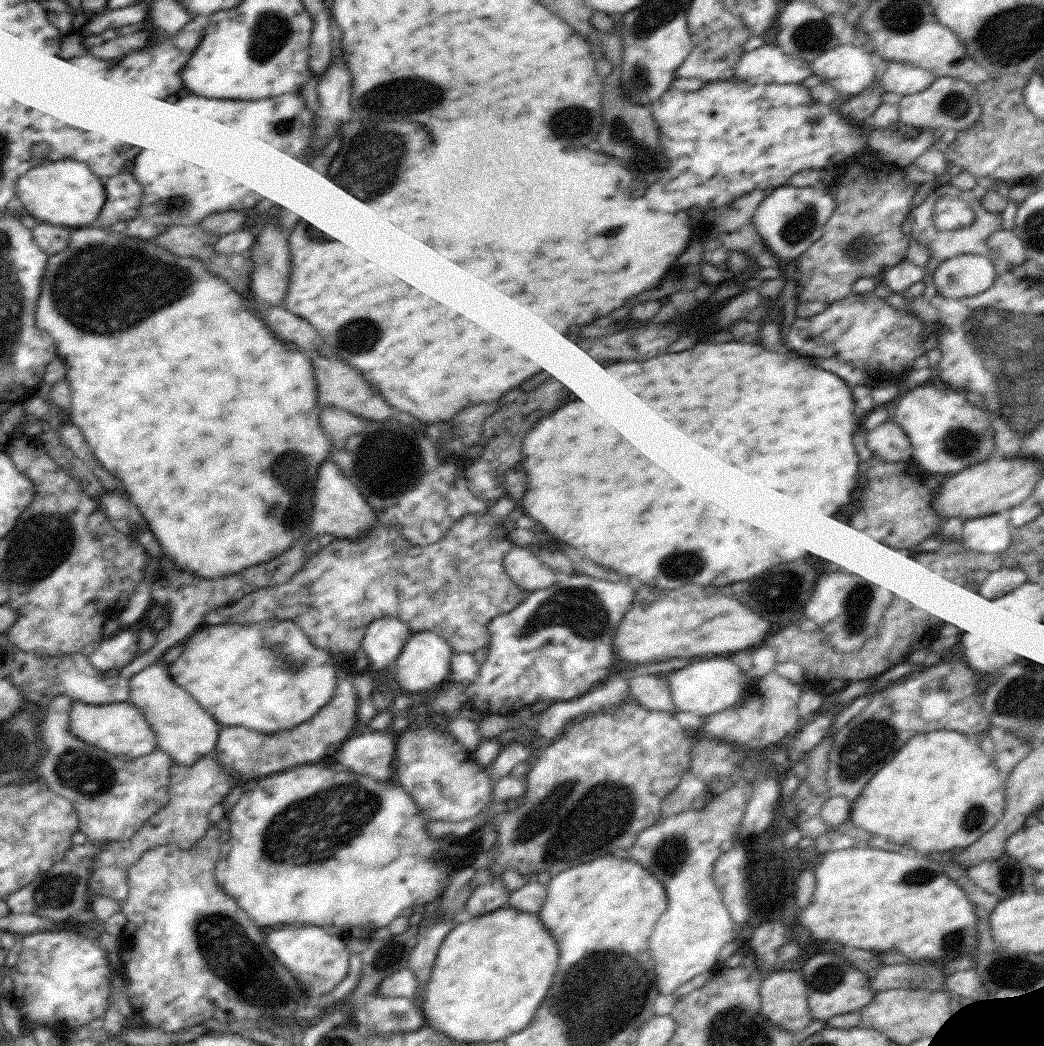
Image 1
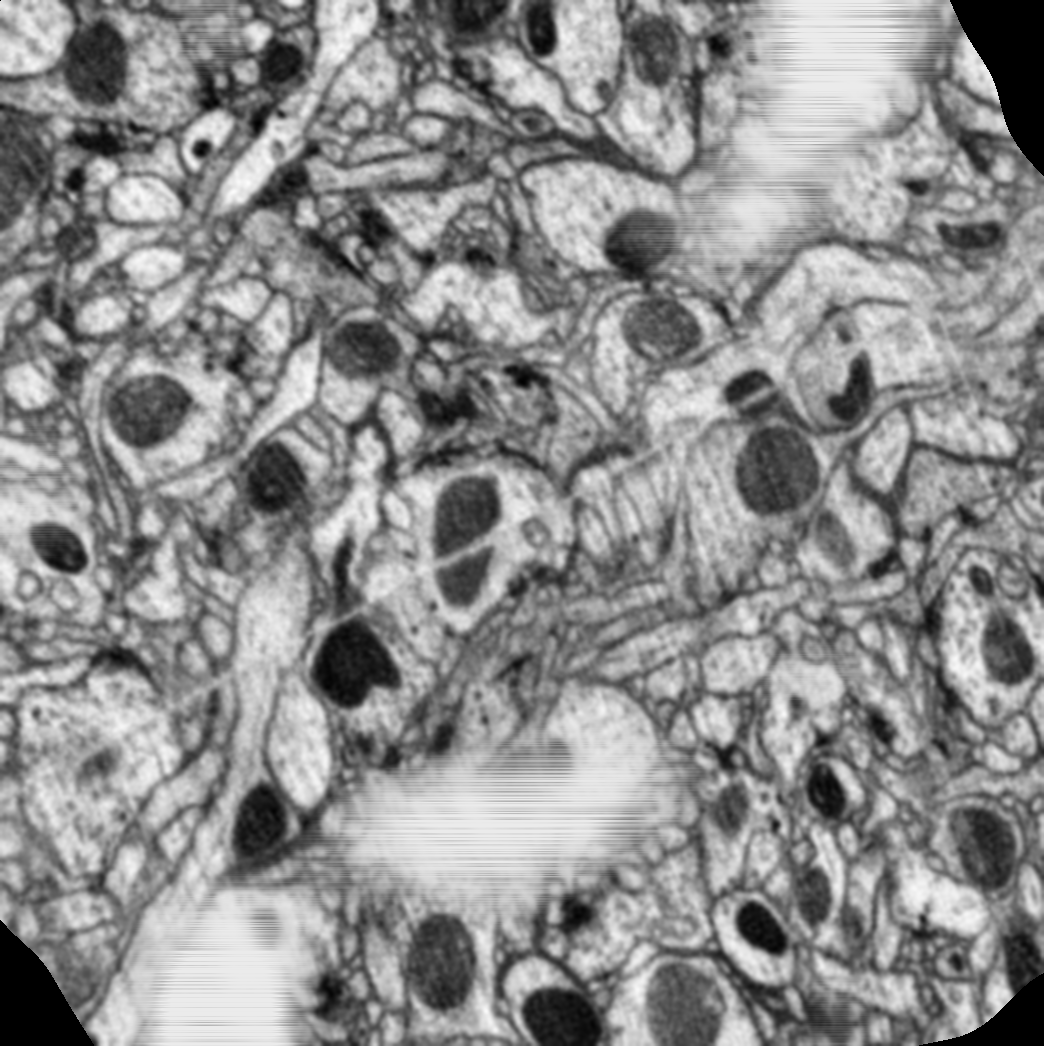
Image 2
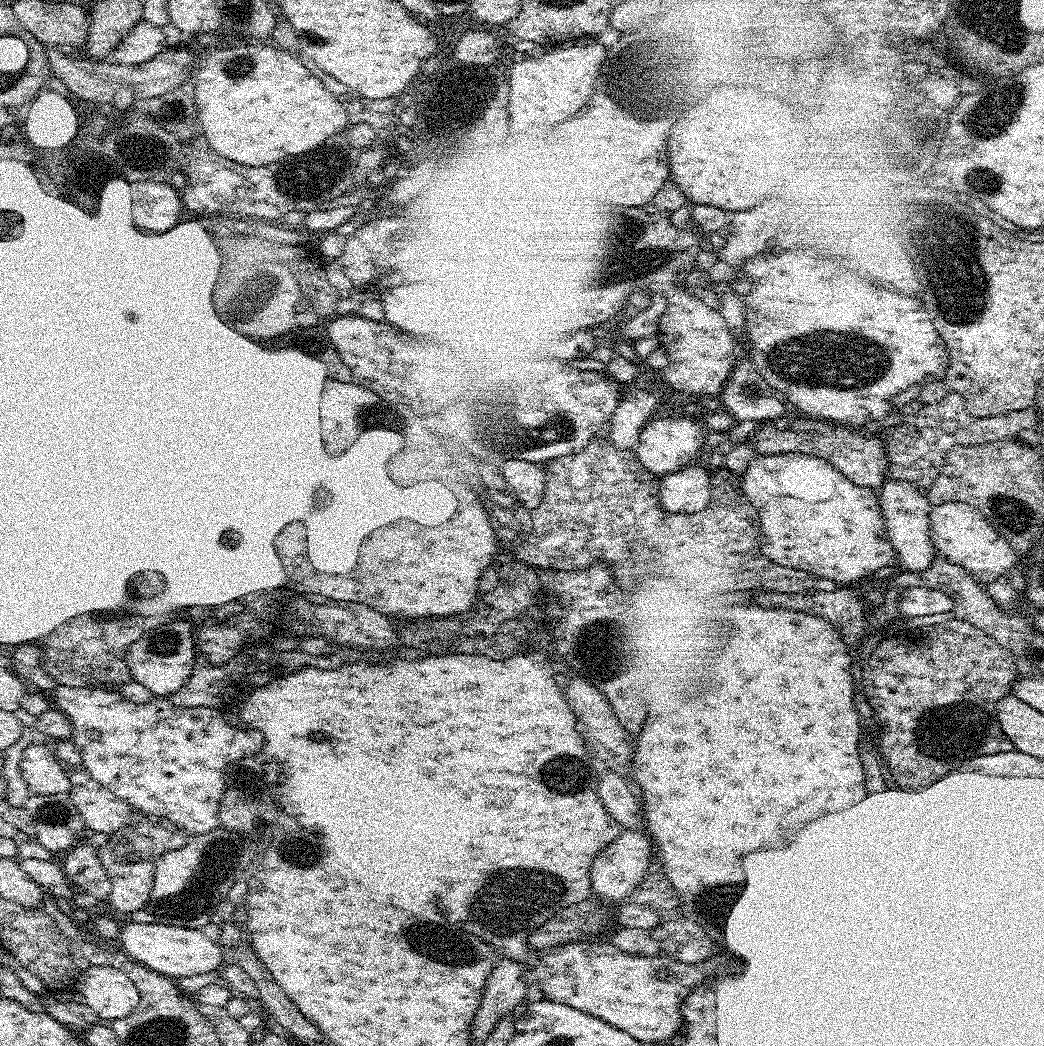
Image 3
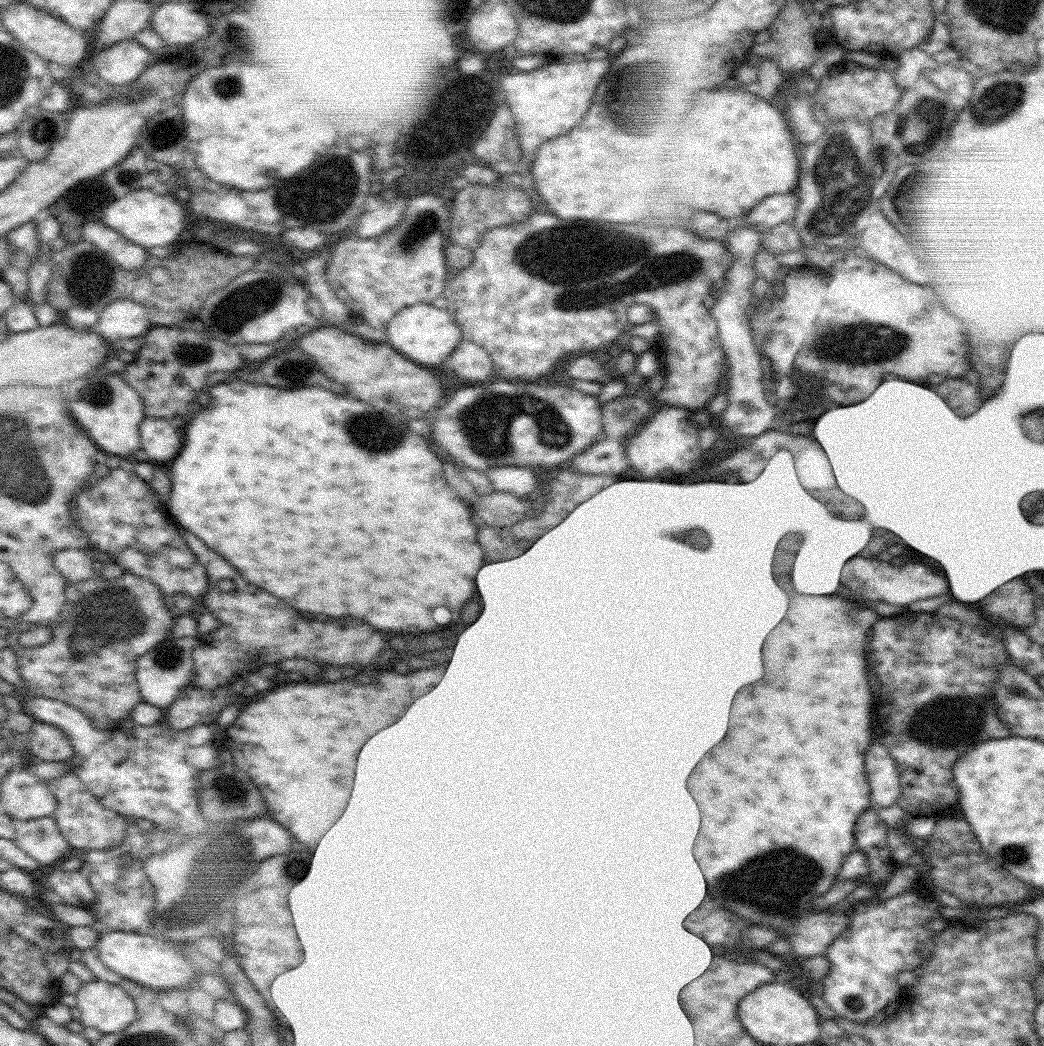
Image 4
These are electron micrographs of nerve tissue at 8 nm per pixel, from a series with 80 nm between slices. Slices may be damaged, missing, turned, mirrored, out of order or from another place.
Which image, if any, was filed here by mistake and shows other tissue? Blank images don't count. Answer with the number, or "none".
2

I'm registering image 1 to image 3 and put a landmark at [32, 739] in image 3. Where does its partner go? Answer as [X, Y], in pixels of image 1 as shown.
[872, 81]

